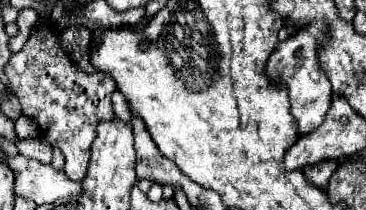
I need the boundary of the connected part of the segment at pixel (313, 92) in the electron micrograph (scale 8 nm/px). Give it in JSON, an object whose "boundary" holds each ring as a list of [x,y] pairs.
{"boundary":[[[317,23],[317,25],[309,25],[307,29],[299,29],[293,37],[279,43],[279,47],[271,53],[271,57],[265,65],[267,77],[275,85],[283,87],[289,95],[291,115],[297,123],[299,135],[305,135],[305,133],[317,129],[317,125],[321,125],[321,121],[323,121],[323,117],[331,105],[331,87],[329,87],[325,73],[319,67],[317,53],[315,53],[319,41],[323,39],[325,29],[327,29],[325,23]]]}

